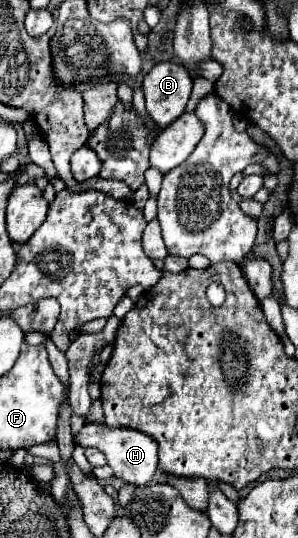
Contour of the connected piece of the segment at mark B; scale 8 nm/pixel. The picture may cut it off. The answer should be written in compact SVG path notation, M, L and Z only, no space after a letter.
M156 63L144 77L142 89L150 119L164 129L186 111L192 93L192 77L182 65Z

